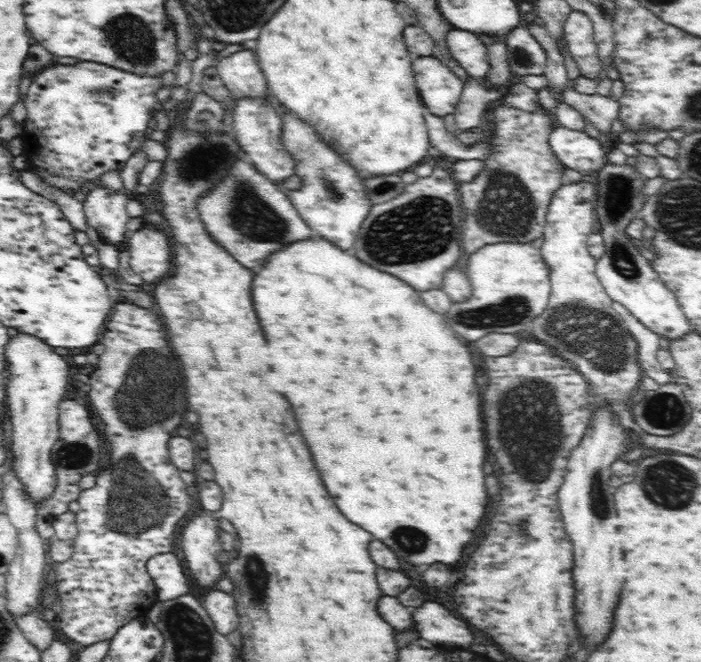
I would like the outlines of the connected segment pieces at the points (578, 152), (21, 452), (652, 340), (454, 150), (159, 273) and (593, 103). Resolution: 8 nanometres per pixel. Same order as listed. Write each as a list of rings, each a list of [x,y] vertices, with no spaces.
[[[556,125],[550,133],[549,145],[562,164],[583,175],[595,175],[607,162],[605,148],[598,139],[582,130]]]
[[[16,334],[14,338],[9,338],[9,342],[4,347],[4,357],[8,363],[6,369],[6,396],[7,406],[9,406],[12,422],[12,469],[16,477],[24,483],[26,493],[32,497],[36,508],[39,502],[47,499],[55,489],[57,481],[55,466],[51,461],[51,450],[55,442],[60,438],[59,434],[59,404],[66,394],[68,386],[68,376],[70,376],[70,366],[63,356],[57,354],[53,346],[46,344],[44,340],[31,336],[30,334]]]
[[[614,302],[614,310],[622,316],[623,320],[628,318],[628,330],[637,340],[639,363],[644,375],[652,378],[660,385],[670,383],[672,376],[660,366],[657,359],[660,336],[648,330],[646,326],[639,320],[636,320],[620,303]]]
[[[426,110],[425,123],[430,144],[438,149],[440,155],[450,156],[460,160],[480,158],[484,161],[490,158],[490,154],[492,154],[490,143],[466,145],[463,142],[459,142],[456,133],[448,132],[444,126],[444,119],[442,117],[436,116]]]
[[[149,225],[127,237],[131,270],[146,282],[160,280],[170,274],[170,237],[162,228]]]
[[[564,88],[563,98],[566,104],[569,104],[577,110],[585,120],[594,125],[594,128],[602,134],[613,134],[615,132],[615,120],[619,115],[619,104],[613,97],[606,98],[598,94],[588,96],[580,94],[575,90]]]

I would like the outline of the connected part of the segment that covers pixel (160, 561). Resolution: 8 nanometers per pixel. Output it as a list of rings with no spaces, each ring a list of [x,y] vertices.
[[[156,554],[148,560],[148,572],[156,585],[157,600],[164,602],[190,592],[192,584],[174,554]]]

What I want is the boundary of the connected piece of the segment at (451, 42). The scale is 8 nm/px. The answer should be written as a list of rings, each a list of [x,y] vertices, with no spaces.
[[[453,28],[448,32],[446,44],[451,57],[469,76],[483,80],[490,70],[490,57],[481,38],[464,29]]]

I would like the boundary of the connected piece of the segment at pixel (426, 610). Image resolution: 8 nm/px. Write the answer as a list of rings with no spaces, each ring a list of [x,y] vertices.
[[[426,602],[412,612],[414,628],[420,638],[432,644],[462,644],[474,642],[474,634],[466,622],[454,618],[442,604]]]

